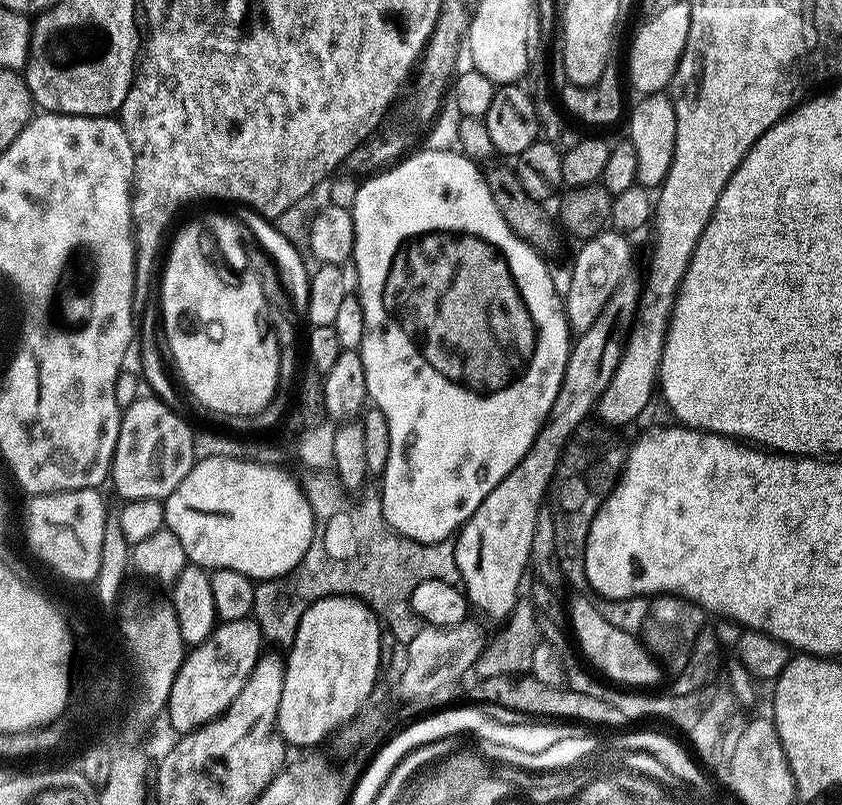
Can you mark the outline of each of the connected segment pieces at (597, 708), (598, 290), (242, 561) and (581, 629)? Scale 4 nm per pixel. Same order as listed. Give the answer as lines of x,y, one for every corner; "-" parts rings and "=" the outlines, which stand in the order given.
517,674
514,676
486,676
477,679
477,684
472,688
472,696
477,705
489,706
493,704
496,708
505,708
508,712
521,712
524,716
553,716
551,718
556,722
570,722
574,716
582,716
585,719
599,720
601,724
609,729
616,730
621,726
629,723
628,717
622,714
615,706
610,706
604,702
602,698
590,697
587,694
576,693
571,688
565,686
563,688
555,688
554,686
546,686
542,682
538,682
538,678
534,678
531,674
=
603,230
591,239
585,239
580,249
576,252
576,261
572,264
572,277
568,280
568,292
563,293
564,313
568,319
568,330
573,337
586,334
590,326
602,314
602,310
610,302
610,298
615,294
617,288
625,281
624,271
632,264
632,248
628,245
629,237
619,230
=
234,457
197,460
190,474
178,482
178,490
163,501
165,525
178,534
178,542
182,542
189,561
205,570
238,570
238,574
246,574
253,582
275,582
279,576
294,571
303,562
312,535
317,535
318,522
316,526
314,505
308,500
301,481
284,471
288,470
=
584,596
578,597
572,606
570,604
570,632
579,655
605,681
613,685
627,686
629,689
636,690
642,686
639,684
652,684
660,674
662,675
661,665
643,643
633,633
626,633
612,626
611,622
602,616
599,607
595,603
592,605

